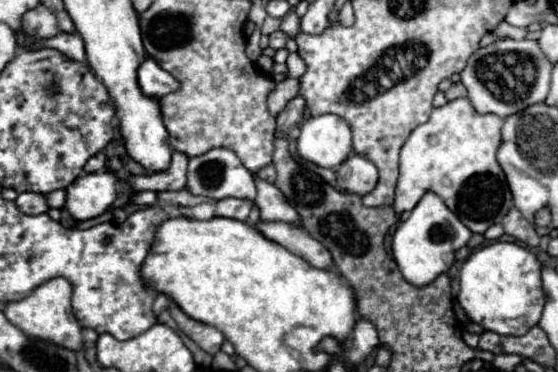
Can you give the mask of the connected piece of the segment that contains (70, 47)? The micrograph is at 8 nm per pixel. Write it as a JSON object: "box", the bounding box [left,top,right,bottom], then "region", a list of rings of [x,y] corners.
{"box":[24,32,86,64],"region":[[[60,32],[60,34],[52,36],[52,38],[46,38],[46,40],[28,38],[26,44],[24,44],[24,50],[42,50],[42,48],[54,48],[54,50],[66,54],[68,58],[86,64],[84,42],[82,42],[82,38],[78,34],[64,34],[64,32]]]}

